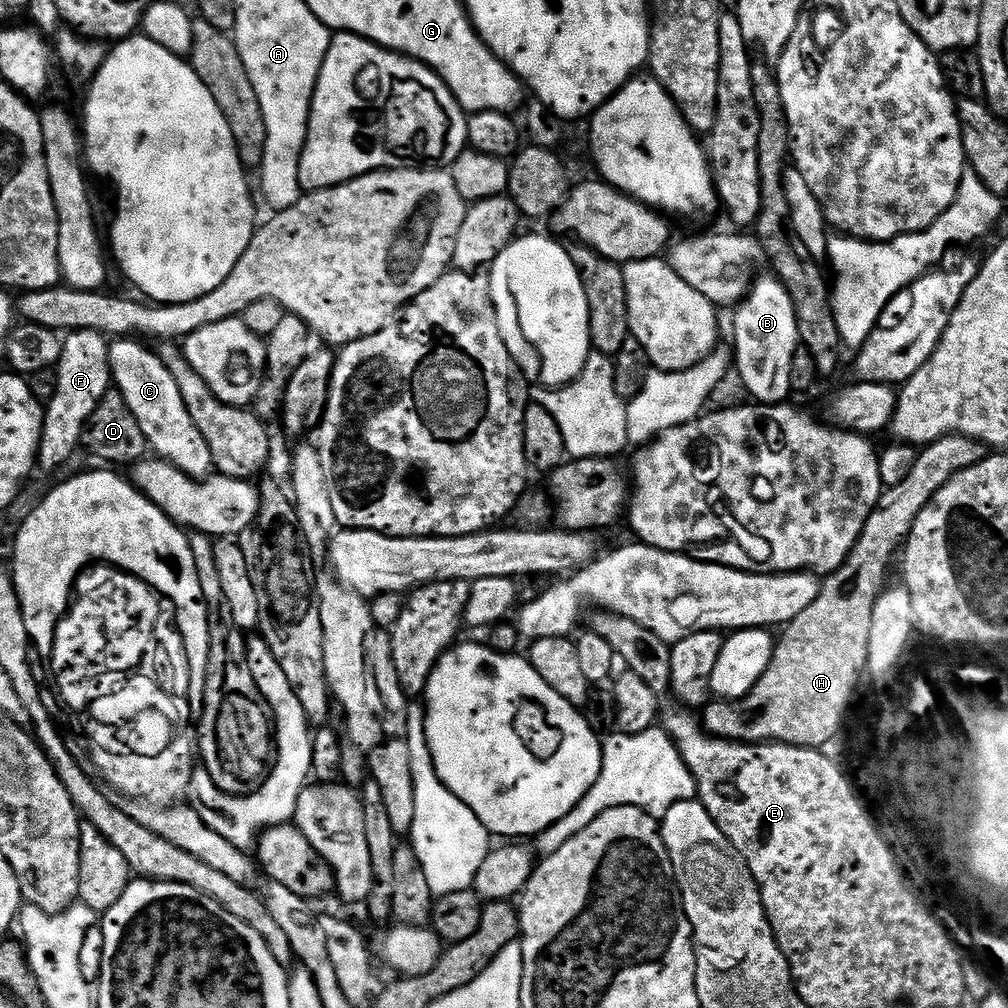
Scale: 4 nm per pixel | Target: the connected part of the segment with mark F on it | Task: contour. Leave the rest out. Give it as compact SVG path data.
M82 330L63 337L64 349L56 365L56 393L44 408L44 432L40 435L39 467L52 472L81 447L81 436L100 399L113 387L108 365L109 341L101 332Z

